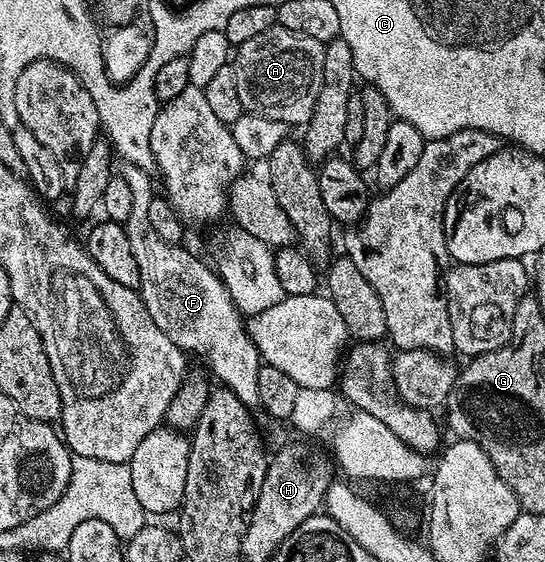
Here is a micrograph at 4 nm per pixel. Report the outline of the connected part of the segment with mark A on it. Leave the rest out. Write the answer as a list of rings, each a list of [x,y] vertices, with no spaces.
[[[278,24],[273,25],[270,31],[262,31],[262,35],[235,46],[231,66],[238,83],[238,103],[242,103],[245,113],[278,119],[289,127],[307,126],[310,115],[314,115],[314,103],[318,103],[318,91],[322,91],[324,47],[325,42],[306,39],[306,35],[294,35],[294,31],[286,31],[286,27]]]

